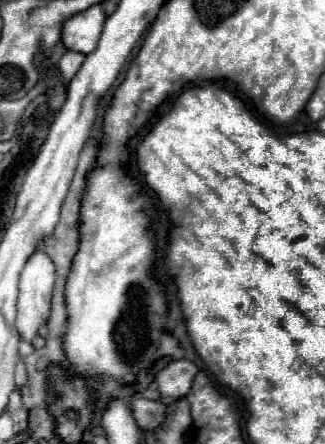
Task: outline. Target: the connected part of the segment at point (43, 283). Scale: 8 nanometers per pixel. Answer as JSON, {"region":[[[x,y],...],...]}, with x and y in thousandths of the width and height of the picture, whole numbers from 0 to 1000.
{"region":[[[111,559],[62,622],[49,734],[68,766],[92,770],[98,761],[111,761],[117,739],[142,730],[142,716],[154,707],[166,626],[166,595],[154,577],[129,559]]]}

